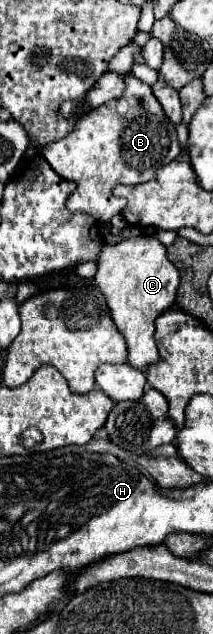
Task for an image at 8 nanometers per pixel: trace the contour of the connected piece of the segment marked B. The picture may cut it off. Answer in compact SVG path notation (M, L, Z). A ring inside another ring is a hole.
M128 74L124 80L126 80L126 90L124 90L122 98L110 100L110 102L102 104L100 108L94 108L92 112L88 112L88 116L84 116L76 122L76 128L72 130L72 134L68 134L66 138L52 142L44 148L44 158L48 160L48 164L62 178L68 178L68 180L78 184L74 194L68 198L66 208L70 212L90 214L100 222L110 222L112 216L120 214L126 207L126 199L118 198L112 194L114 186L118 186L118 184L140 184L142 182L142 170L150 170L150 178L154 178L158 166L162 168L180 156L180 144L176 140L176 128L166 118L160 102L156 102L152 88L144 82L140 82L138 78L134 78L132 74Z

